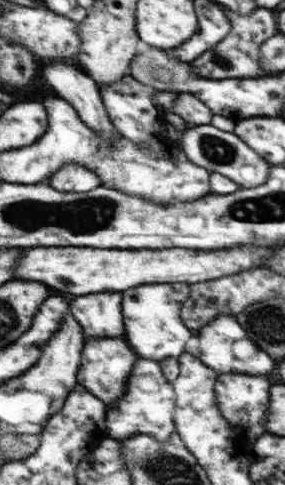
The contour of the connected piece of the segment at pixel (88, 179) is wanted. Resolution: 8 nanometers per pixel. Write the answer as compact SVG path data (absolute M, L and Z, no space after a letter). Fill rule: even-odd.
M74 162L64 164L49 180L49 185L61 192L84 193L100 186L100 177L96 173Z

